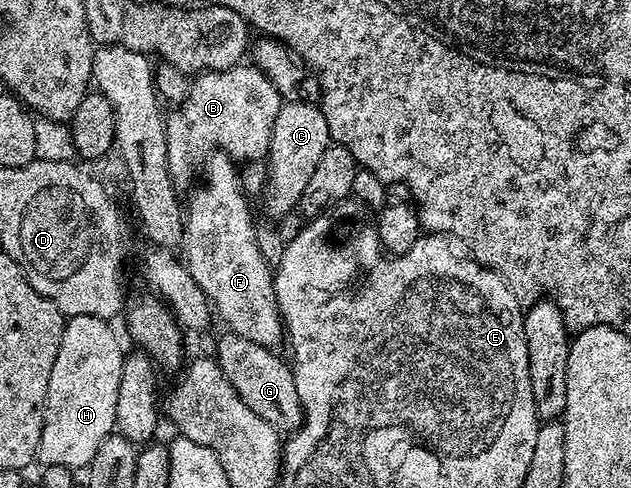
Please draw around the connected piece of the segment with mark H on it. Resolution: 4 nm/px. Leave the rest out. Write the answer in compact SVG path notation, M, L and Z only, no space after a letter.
M72 316L60 342L60 354L56 354L56 366L52 366L52 378L48 378L48 398L44 414L44 430L40 434L37 459L43 465L55 464L75 470L85 469L96 458L96 450L111 436L116 428L116 394L120 394L120 370L124 347L107 321L95 316Z

